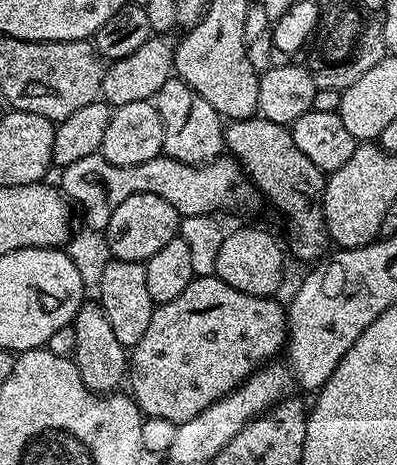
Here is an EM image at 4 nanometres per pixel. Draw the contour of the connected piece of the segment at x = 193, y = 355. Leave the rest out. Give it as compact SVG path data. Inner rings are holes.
M213 276L193 277L192 283L175 300L159 303L153 309L142 340L130 350L130 394L140 407L140 413L177 424L194 420L198 412L210 408L210 404L241 386L255 370L273 361L288 341L288 315L285 307L276 301L275 297L263 298L238 292L238 288L230 288L230 284Z

